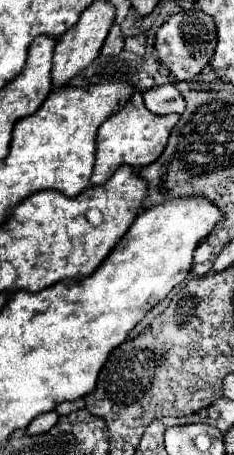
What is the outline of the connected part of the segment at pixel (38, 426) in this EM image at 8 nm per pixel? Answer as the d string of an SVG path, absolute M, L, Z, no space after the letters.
M57 412L41 414L41 416L37 416L37 418L27 426L25 432L27 432L27 434L43 434L43 432L49 432L57 420L59 420L59 414L57 414Z

